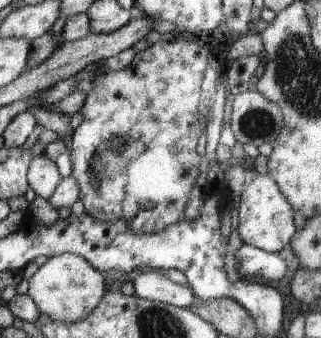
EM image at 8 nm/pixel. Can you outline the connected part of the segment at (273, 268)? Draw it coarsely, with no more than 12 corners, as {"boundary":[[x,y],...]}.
{"boundary":[[243,245],[236,254],[241,277],[276,282],[288,274],[278,253]]}

